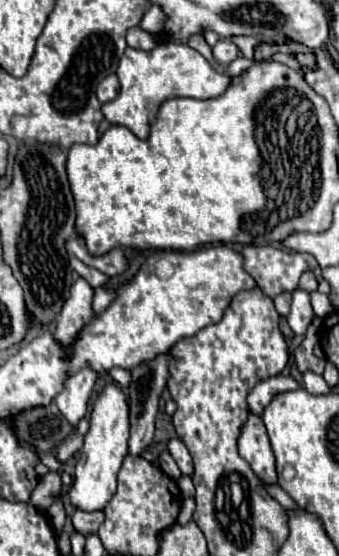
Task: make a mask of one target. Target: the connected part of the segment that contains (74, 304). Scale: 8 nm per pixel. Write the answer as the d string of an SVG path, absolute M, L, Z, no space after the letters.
M78 278L72 284L70 296L64 302L60 320L56 324L56 332L54 332L56 338L62 338L62 342L70 342L70 338L74 338L74 334L78 334L78 330L82 330L86 322L90 322L90 318L94 316L92 294L94 290L84 278Z

